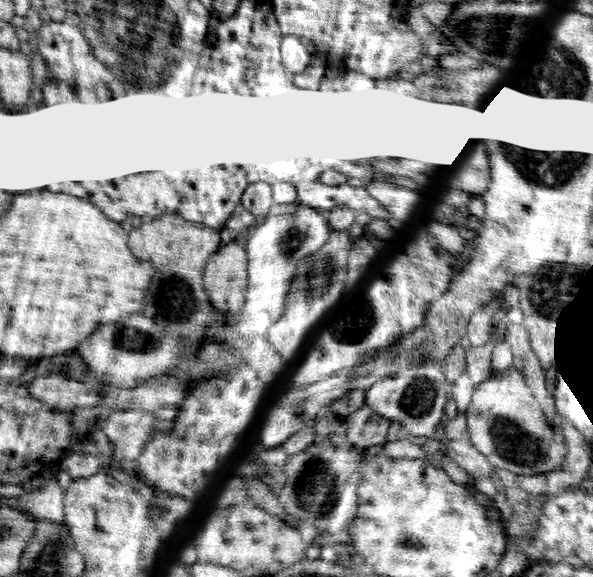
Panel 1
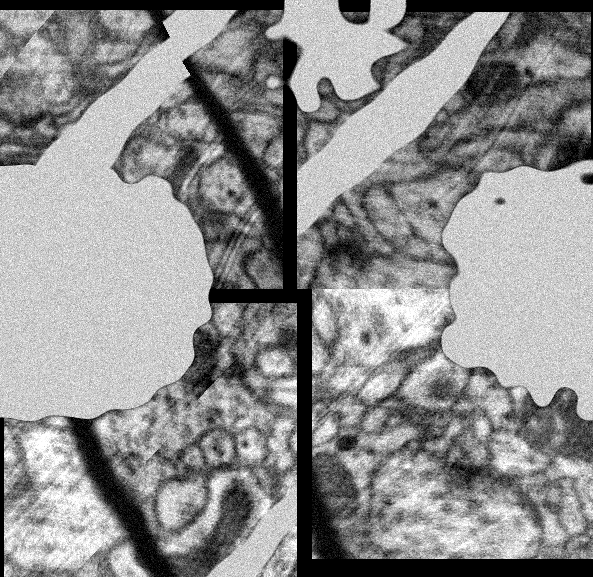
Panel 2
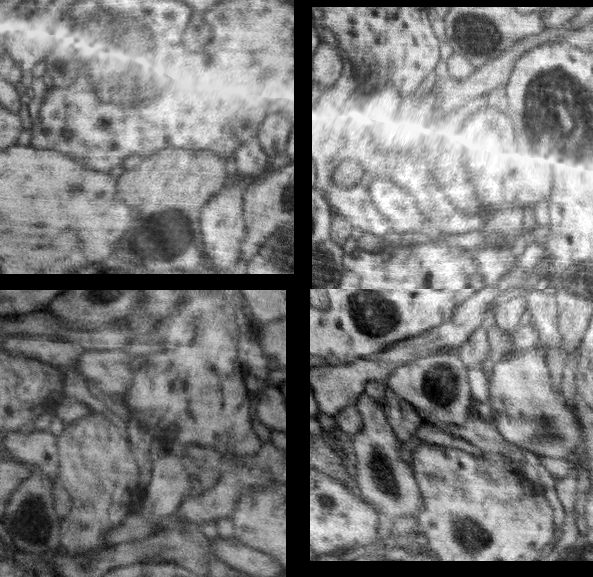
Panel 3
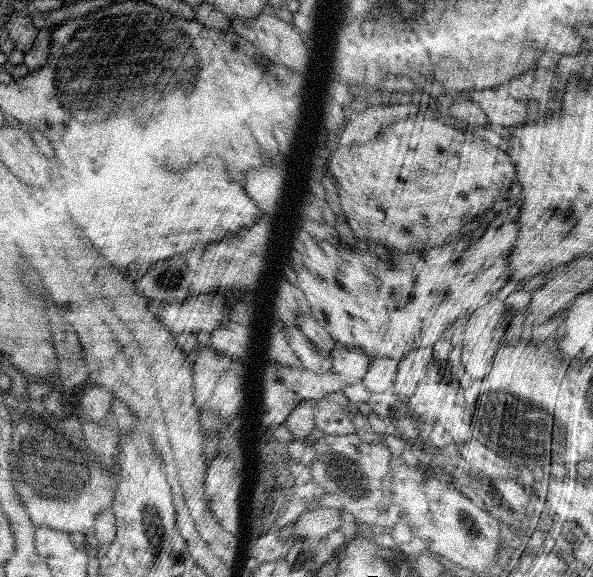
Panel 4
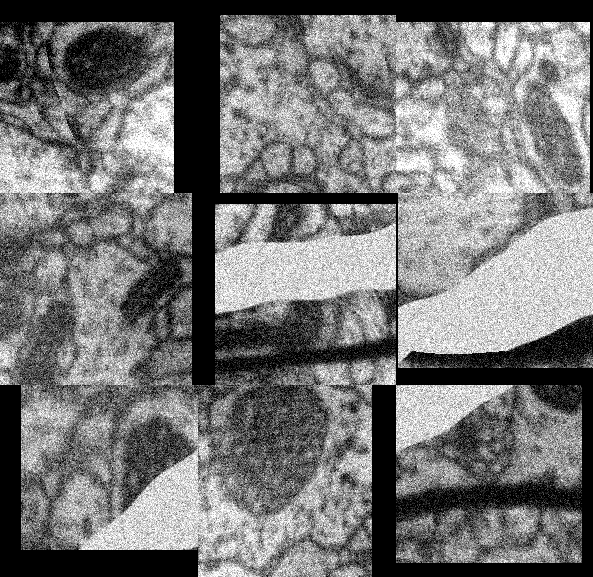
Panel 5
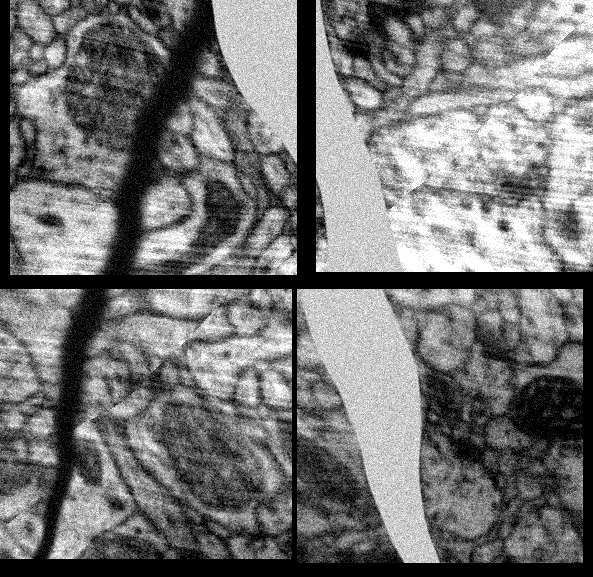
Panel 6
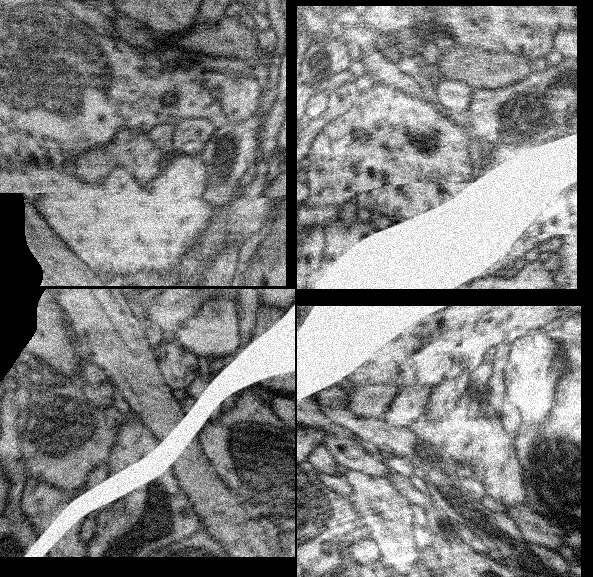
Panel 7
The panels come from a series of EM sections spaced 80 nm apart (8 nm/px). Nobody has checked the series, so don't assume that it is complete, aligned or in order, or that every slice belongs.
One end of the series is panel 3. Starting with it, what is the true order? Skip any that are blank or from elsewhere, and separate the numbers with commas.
3, 1, 5, 2, 6, 4, 7

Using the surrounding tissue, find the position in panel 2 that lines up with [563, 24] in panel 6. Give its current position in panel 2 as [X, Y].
[540, 45]

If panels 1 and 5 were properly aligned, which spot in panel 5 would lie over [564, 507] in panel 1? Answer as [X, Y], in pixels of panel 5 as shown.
[146, 109]

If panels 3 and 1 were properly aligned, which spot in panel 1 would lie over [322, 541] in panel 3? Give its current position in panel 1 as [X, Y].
[245, 568]

